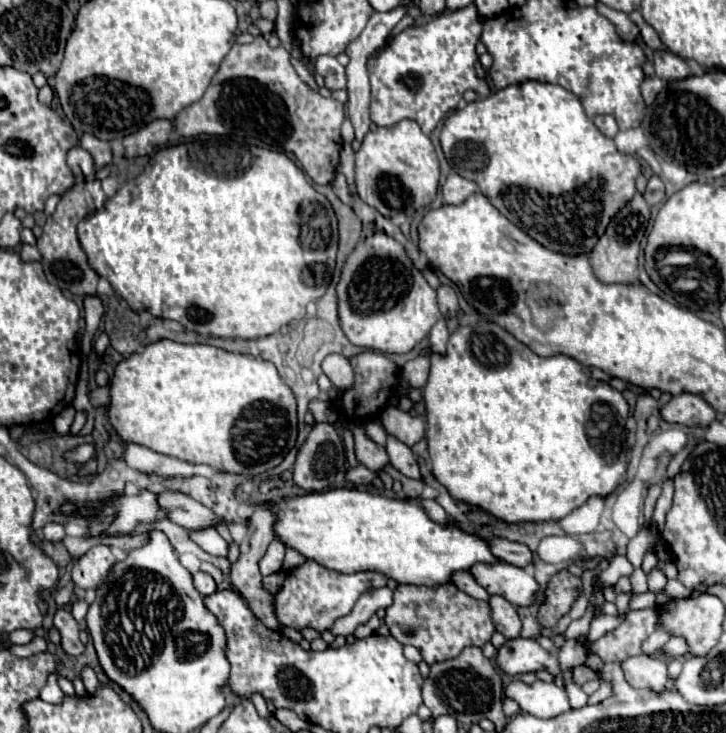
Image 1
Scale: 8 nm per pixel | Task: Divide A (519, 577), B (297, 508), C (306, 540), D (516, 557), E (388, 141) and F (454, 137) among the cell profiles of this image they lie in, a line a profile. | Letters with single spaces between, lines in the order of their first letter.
A
B C
D
E
F

